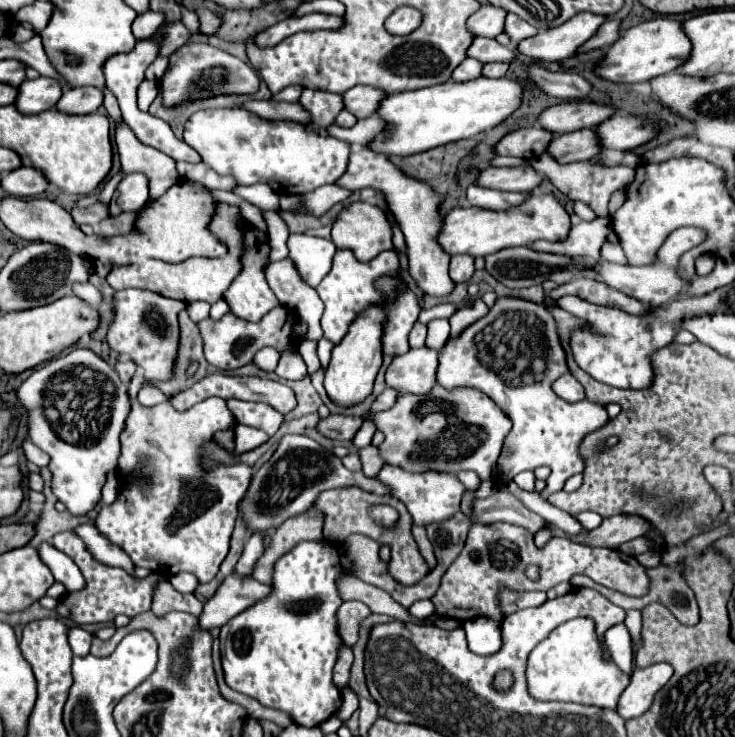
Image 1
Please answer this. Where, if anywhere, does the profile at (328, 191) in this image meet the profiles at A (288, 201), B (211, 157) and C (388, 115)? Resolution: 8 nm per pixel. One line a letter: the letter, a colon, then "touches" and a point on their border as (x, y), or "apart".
A: touches (299, 203)
B: touches (317, 187)
C: apart

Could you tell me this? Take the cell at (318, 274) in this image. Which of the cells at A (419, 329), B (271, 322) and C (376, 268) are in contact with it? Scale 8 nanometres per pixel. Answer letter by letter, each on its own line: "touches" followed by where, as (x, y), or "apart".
A: apart
B: apart
C: touches (329, 269)

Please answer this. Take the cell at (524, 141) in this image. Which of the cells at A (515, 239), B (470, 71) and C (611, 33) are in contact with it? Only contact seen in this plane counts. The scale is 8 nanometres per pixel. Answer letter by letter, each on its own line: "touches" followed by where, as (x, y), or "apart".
A: apart
B: apart
C: apart

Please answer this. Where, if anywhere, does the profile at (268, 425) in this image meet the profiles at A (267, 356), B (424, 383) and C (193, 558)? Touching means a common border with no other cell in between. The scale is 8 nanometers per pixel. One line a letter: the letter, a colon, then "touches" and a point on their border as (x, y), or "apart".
A: apart
B: apart
C: touches (230, 411)

